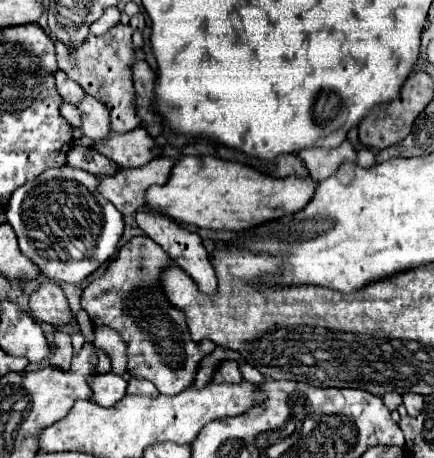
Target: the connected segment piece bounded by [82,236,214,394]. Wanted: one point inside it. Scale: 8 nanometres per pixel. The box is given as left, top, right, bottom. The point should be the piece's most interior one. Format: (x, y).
(128, 297)

